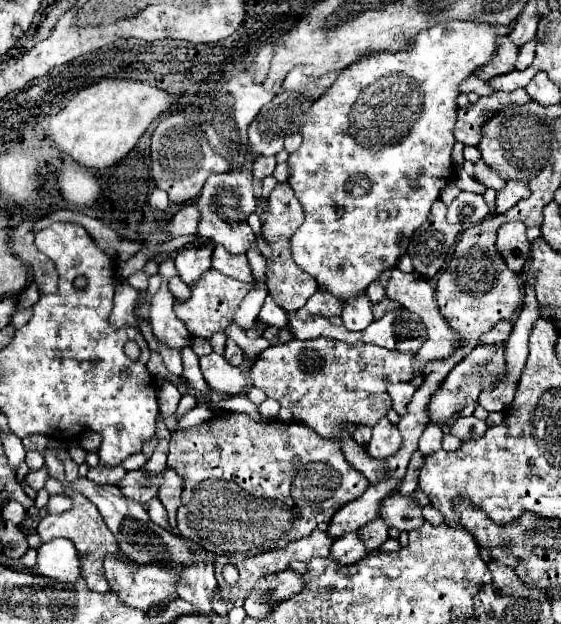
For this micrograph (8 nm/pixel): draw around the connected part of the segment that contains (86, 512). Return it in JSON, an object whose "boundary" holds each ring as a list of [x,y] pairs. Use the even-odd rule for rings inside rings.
{"boundary":[[[64,483],[64,495],[68,495],[72,499],[72,509],[60,513],[60,515],[46,515],[40,525],[38,525],[38,535],[42,539],[42,543],[48,543],[56,537],[64,537],[70,539],[80,555],[80,573],[82,579],[88,583],[88,589],[98,591],[98,593],[106,593],[110,591],[110,583],[104,577],[104,557],[118,553],[118,543],[114,533],[104,525],[104,519],[100,517],[96,505],[92,505],[92,501],[88,501],[82,493],[78,493],[74,487],[70,487],[68,483]]]}

